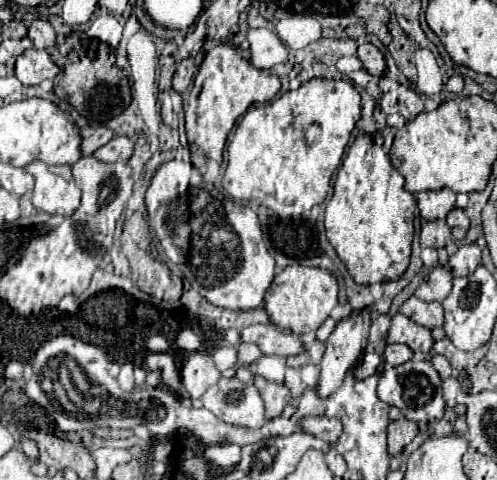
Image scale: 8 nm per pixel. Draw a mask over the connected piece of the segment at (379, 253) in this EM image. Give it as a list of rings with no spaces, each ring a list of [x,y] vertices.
[[[358,136],[342,162],[334,182],[332,200],[326,206],[326,236],[356,284],[372,286],[378,282],[398,280],[406,272],[414,238],[414,212],[414,196],[404,188],[404,178],[390,164],[388,154],[382,146],[376,146],[372,138]]]

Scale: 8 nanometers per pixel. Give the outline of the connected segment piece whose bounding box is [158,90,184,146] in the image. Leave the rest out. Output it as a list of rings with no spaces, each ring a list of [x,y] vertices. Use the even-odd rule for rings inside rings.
[[[174,90],[160,92],[158,102],[160,102],[160,112],[162,112],[162,122],[170,128],[178,128],[179,140],[184,146],[184,110],[180,94]]]

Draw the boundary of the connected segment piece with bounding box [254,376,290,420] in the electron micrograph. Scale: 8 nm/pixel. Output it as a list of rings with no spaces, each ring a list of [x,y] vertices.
[[[256,376],[254,384],[256,384],[256,388],[260,390],[260,394],[264,398],[264,404],[266,404],[266,420],[278,418],[282,414],[282,410],[290,402],[290,390],[284,384],[276,384],[276,382],[264,380],[260,376]]]

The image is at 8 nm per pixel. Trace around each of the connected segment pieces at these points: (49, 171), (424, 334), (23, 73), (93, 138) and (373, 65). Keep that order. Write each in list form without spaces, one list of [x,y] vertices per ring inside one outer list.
[[[34,160],[28,166],[16,166],[28,170],[36,184],[32,192],[32,204],[34,208],[48,212],[48,214],[60,214],[60,216],[72,216],[76,208],[80,206],[80,188],[72,180],[70,166],[50,166],[42,160]]]
[[[396,314],[392,318],[392,326],[388,330],[388,344],[394,344],[394,342],[406,344],[414,352],[424,352],[424,354],[428,354],[430,348],[434,346],[430,330],[414,324],[410,318],[406,318],[402,314]]]
[[[30,48],[16,60],[16,76],[24,86],[40,84],[46,78],[54,78],[60,68],[50,60],[46,50]]]
[[[96,126],[96,128],[82,128],[80,136],[82,136],[80,152],[82,152],[82,156],[90,156],[100,146],[104,146],[114,136],[114,132],[108,126]]]
[[[362,44],[362,46],[358,46],[358,58],[362,60],[364,68],[372,76],[382,76],[384,74],[386,60],[384,60],[384,54],[374,44]]]

